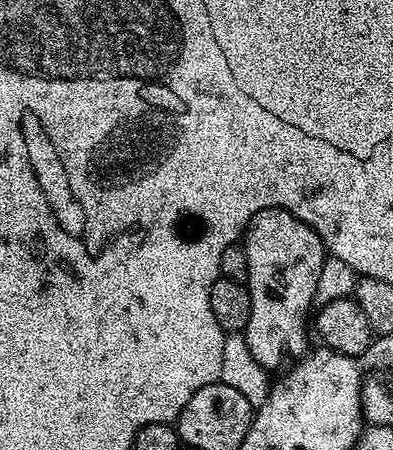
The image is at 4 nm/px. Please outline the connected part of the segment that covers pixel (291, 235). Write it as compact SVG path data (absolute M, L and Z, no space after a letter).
M269 208L253 216L241 245L247 257L245 285L251 297L249 324L245 331L247 347L259 364L275 372L290 358L299 358L307 350L309 315L325 257L323 240L316 230L309 229L288 210Z

